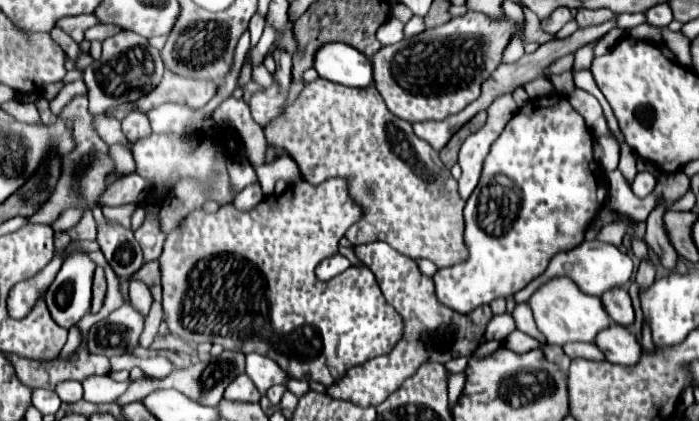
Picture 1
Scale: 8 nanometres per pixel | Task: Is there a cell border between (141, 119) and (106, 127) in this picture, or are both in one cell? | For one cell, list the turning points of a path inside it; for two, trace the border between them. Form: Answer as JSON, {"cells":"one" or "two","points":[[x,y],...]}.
{"cells":"two","points":[[121,122],[122,131],[125,133],[127,140],[133,143]]}

